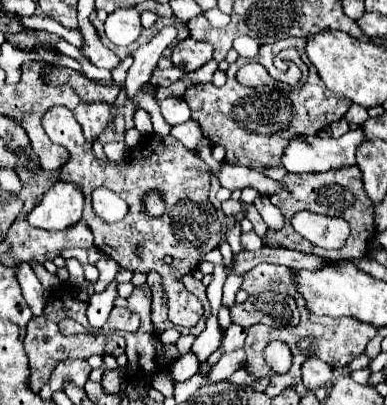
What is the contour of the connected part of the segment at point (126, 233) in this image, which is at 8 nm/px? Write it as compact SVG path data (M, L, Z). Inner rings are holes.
M66 107L48 109L44 113L42 127L54 143L64 145L70 151L70 159L62 167L60 177L82 187L82 193L86 197L82 221L88 223L88 227L92 229L94 245L124 269L160 273L164 289L168 293L170 321L178 327L194 327L200 321L204 307L200 299L192 299L192 293L186 291L180 277L192 273L198 267L200 255L220 245L222 225L216 217L216 209L208 201L210 167L172 135L144 135L142 141L132 147L122 161L104 163L94 157L92 144L85 140L80 131L82 128L72 111L68 111ZM98 187L112 189L120 199L128 203L128 215L122 221L106 223L92 211L90 195ZM152 189L158 191L162 195L162 201L166 203L166 209L160 217L150 217L144 209L144 195ZM166 255L174 259L172 265L164 265Z

